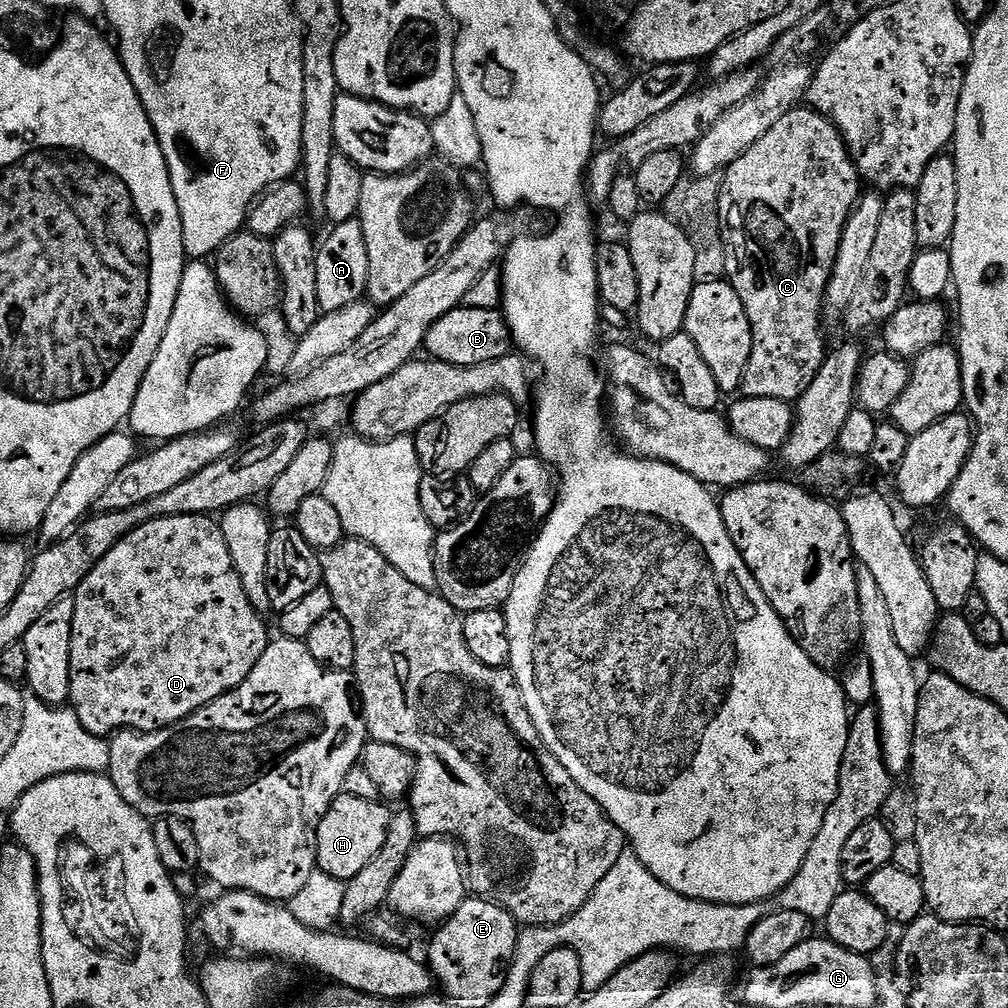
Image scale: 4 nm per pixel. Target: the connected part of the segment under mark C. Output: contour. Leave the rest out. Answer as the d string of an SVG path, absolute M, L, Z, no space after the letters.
M797 106L791 108L742 158L738 158L729 168L724 169L720 182L720 229L722 230L722 242L726 246L726 270L724 271L727 283L742 298L742 306L746 310L746 318L750 318L750 330L752 331L752 349L750 350L750 362L746 362L746 370L742 381L744 396L754 398L778 398L795 402L801 394L814 382L818 370L822 366L826 355L824 348L824 332L820 329L820 319L826 316L824 295L826 286L830 282L830 274L834 270L834 258L838 258L838 242L842 242L842 230L850 218L850 214L856 209L856 203L862 195L862 177L860 171L854 166L852 156L848 152L846 142L837 128L827 120L820 112L811 106Z

